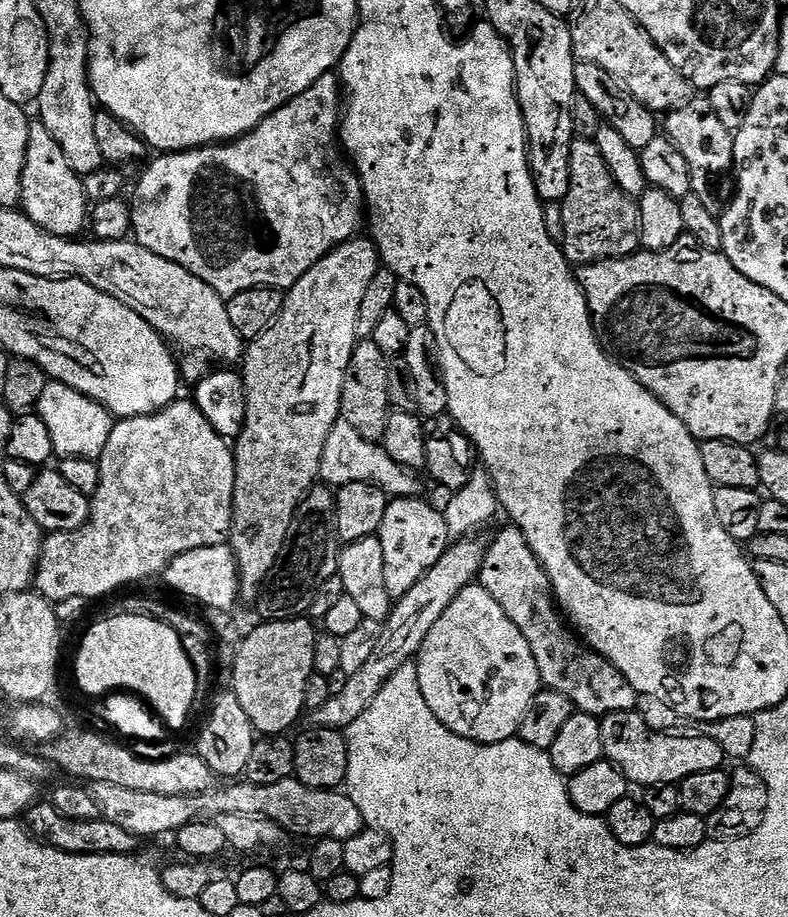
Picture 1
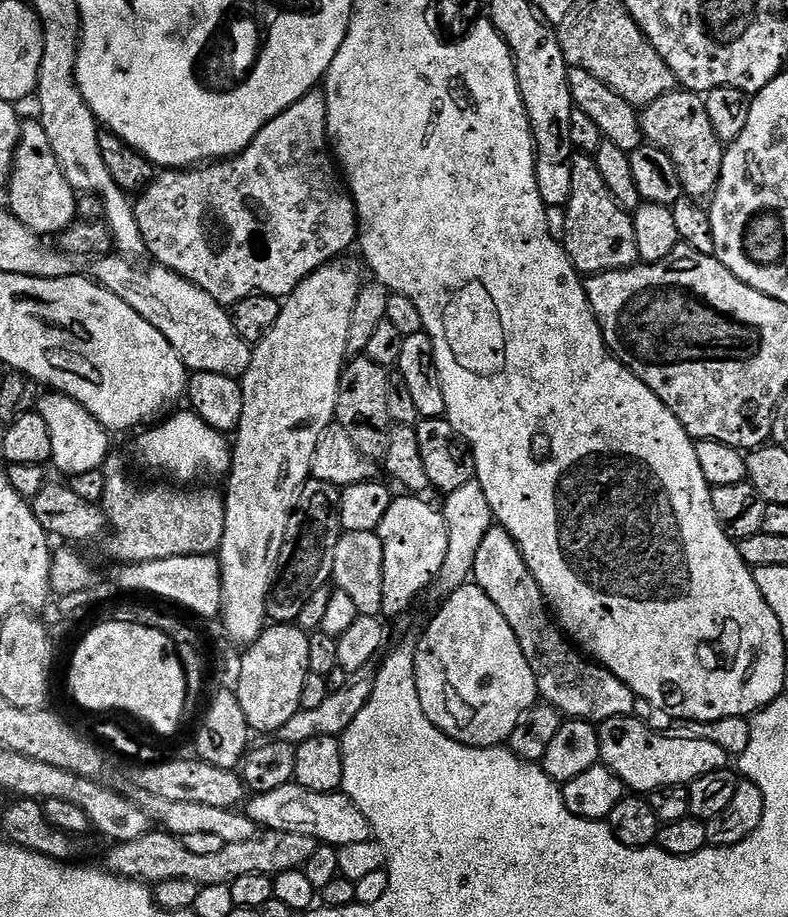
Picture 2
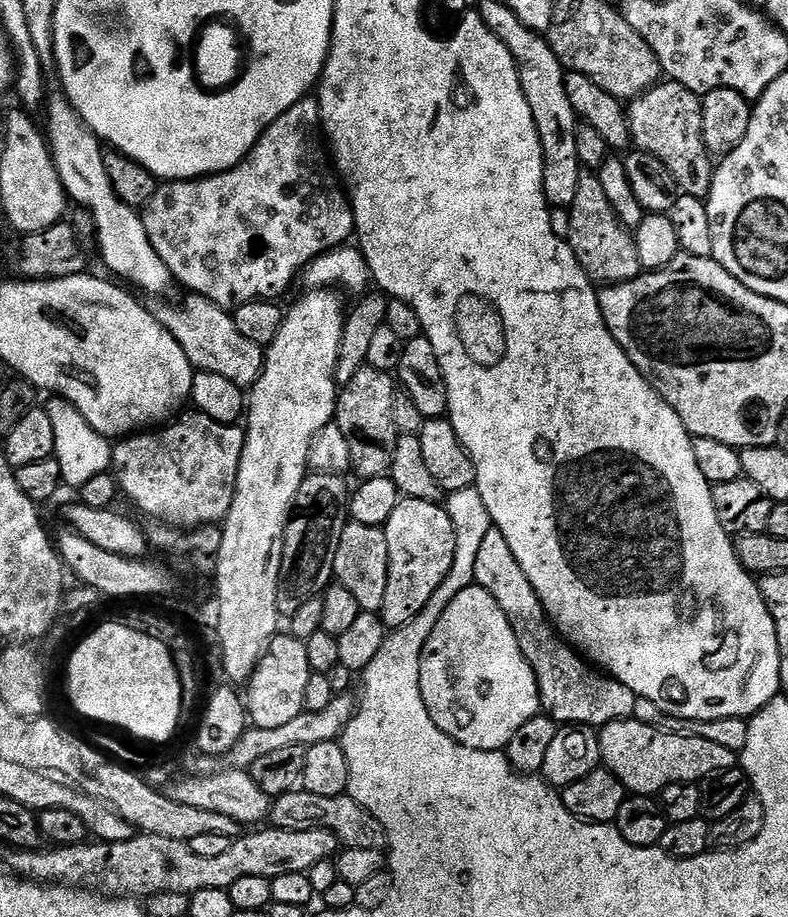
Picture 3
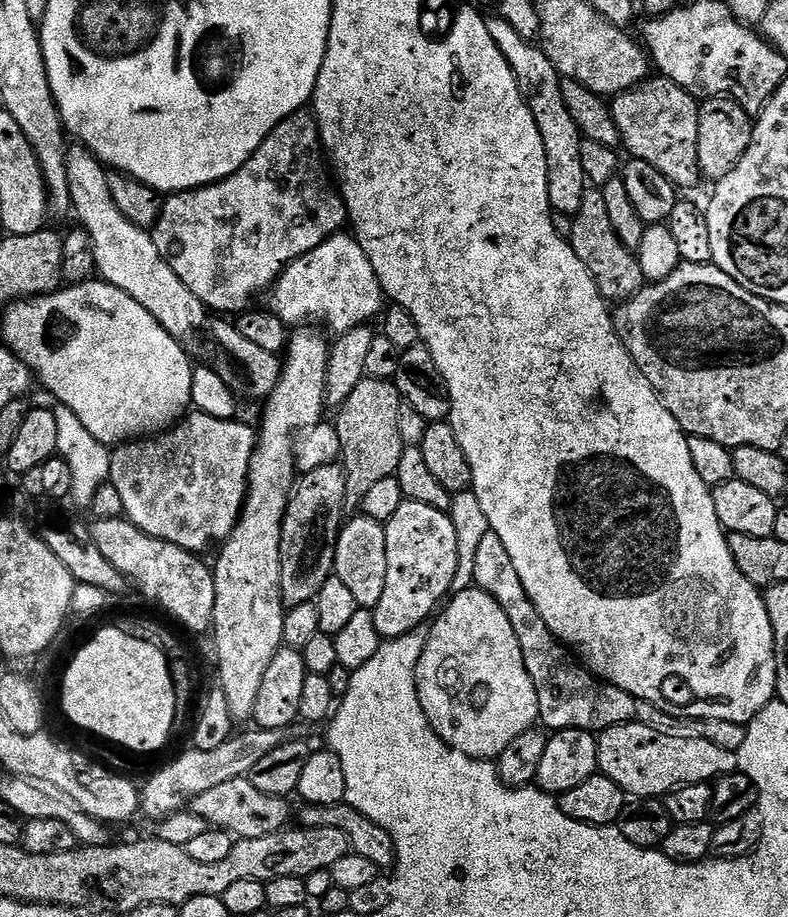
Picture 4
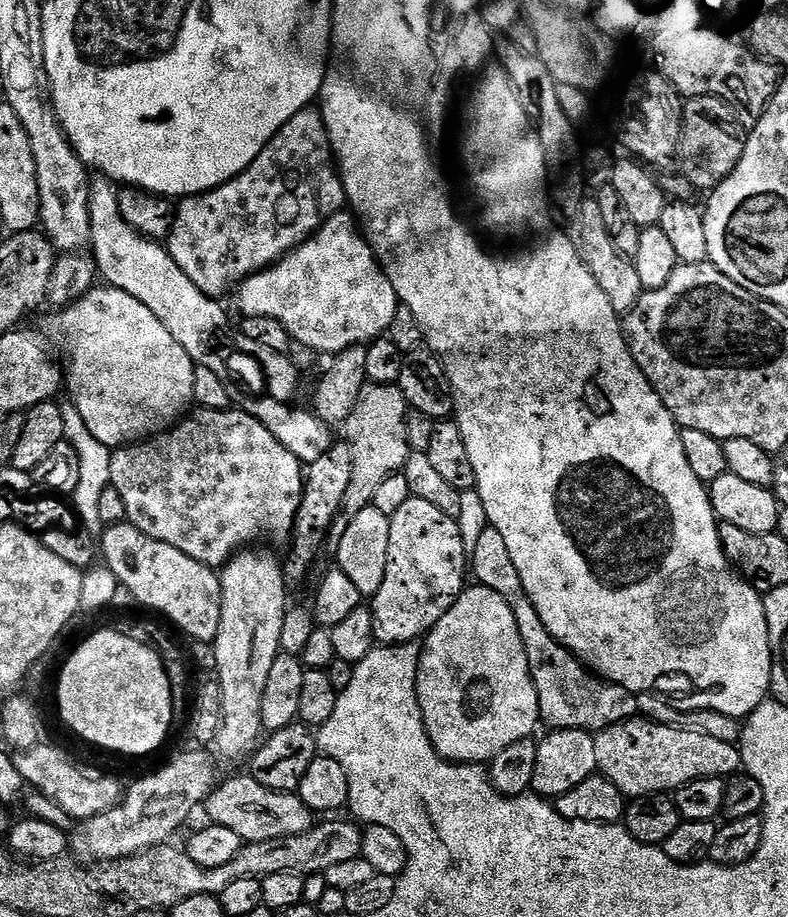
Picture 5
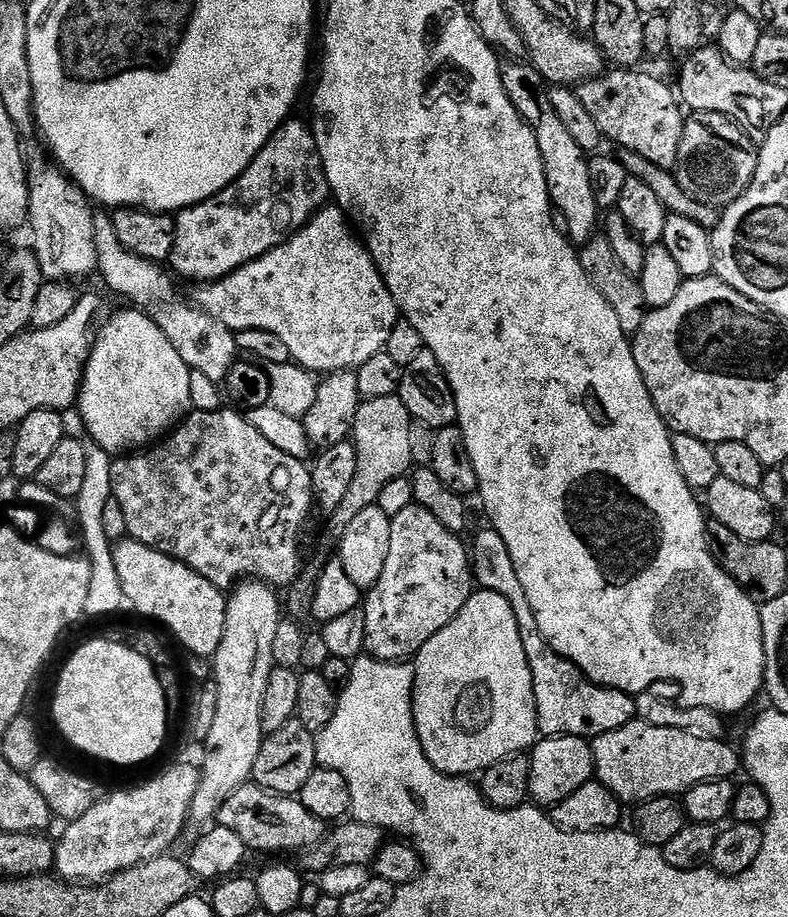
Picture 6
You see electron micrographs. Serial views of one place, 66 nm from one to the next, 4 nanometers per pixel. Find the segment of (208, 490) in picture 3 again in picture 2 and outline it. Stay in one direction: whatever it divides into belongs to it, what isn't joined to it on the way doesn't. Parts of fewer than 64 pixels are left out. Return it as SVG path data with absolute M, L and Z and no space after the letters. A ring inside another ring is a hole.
M195 410L187 411L177 411L172 414L177 416L169 415L163 422L141 431L141 436L136 440L137 460L154 472L162 472L166 475L163 477L180 486L195 485L192 484L195 480L216 482L212 480L219 476L220 479L227 477L232 469L233 441L225 433L211 428Z

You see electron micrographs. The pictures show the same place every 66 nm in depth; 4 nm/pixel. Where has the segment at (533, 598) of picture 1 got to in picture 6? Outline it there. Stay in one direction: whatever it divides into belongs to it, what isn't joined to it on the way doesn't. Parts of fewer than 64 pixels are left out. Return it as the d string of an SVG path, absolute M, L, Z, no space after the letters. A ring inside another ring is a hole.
M484 526L484 529L470 540L470 563L472 575L475 583L480 588L490 590L494 594L502 594L506 602L510 602L510 610L514 610L514 618L518 618L518 630L522 634L522 647L526 650L526 662L530 662L530 674L534 682L534 702L536 703L536 724L540 727L540 736L582 736L585 738L595 738L602 734L610 734L610 730L618 730L626 726L631 720L637 719L636 701L631 695L622 690L607 688L601 684L596 684L593 680L587 680L566 658L559 656L542 638L538 626L530 611L530 601L526 599L526 590L522 590L522 581L518 579L518 570L514 570L514 561L510 559L510 549L506 547L506 542L502 534L495 532L491 526Z

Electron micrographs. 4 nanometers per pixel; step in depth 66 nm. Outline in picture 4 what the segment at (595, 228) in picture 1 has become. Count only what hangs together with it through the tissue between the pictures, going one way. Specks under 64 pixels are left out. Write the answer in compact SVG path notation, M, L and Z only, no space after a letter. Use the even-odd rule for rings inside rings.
M589 187L582 198L582 206L572 217L572 222L572 249L574 254L578 254L582 266L586 266L586 270L594 278L601 296L609 302L623 302L638 294L646 283L642 266L634 253L622 246L618 234L614 234L610 214L606 211L606 198L601 189Z

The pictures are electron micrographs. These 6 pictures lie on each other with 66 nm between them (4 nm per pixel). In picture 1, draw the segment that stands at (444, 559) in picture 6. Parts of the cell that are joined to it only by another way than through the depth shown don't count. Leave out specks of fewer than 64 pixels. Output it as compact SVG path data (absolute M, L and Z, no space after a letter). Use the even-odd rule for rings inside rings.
M424 498L389 499L378 535L382 542L382 563L386 566L386 590L394 598L412 589L414 582L442 558L450 543L443 511L439 507L431 508Z

